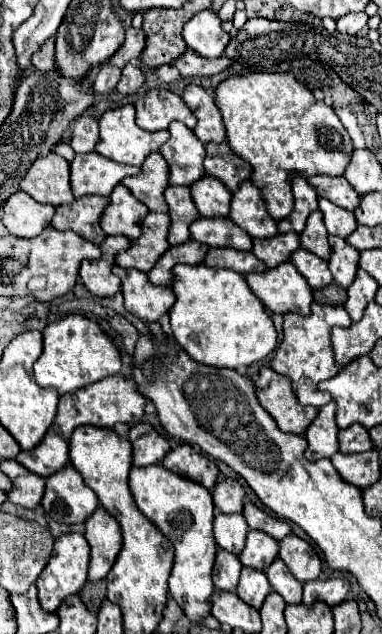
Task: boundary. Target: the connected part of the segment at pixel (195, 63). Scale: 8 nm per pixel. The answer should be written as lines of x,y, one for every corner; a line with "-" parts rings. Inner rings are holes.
187,49
177,61
173,61
173,65
181,71
183,77
211,77
217,75
221,71
225,71
233,61
229,61
229,57
219,57
219,59
205,59
205,57
197,57
197,53
193,53
191,49

